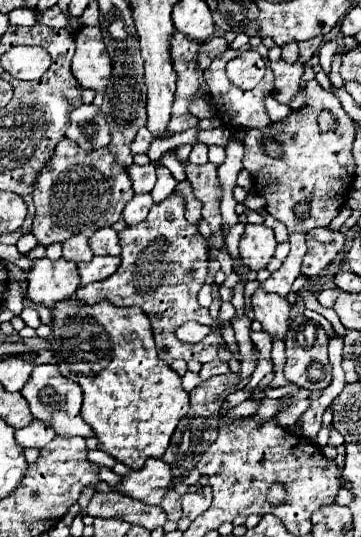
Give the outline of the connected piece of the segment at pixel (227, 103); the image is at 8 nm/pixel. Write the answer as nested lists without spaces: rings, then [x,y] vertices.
[[[260,44],[255,49],[265,61],[266,72],[262,81],[260,81],[252,91],[232,89],[232,83],[228,81],[228,77],[226,77],[226,73],[224,73],[224,65],[238,56],[238,49],[228,48],[222,55],[218,55],[218,57],[212,61],[212,65],[204,71],[204,81],[206,81],[208,87],[210,87],[210,97],[212,97],[212,101],[214,101],[214,105],[216,105],[216,111],[218,111],[218,115],[222,117],[224,125],[226,125],[226,127],[232,127],[232,129],[264,129],[264,127],[268,127],[268,113],[266,113],[266,109],[264,109],[264,97],[270,95],[272,89],[274,89],[274,75],[272,75],[272,69],[270,69],[268,49],[263,44]]]

